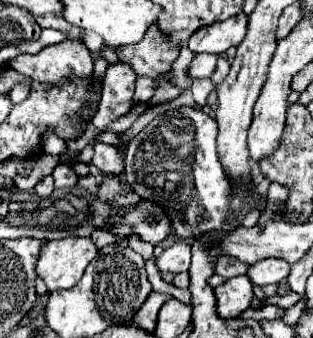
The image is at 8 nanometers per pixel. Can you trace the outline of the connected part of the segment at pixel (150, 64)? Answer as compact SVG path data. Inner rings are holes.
M153 25L153 29L149 29L143 41L133 45L133 57L141 57L141 63L135 65L135 73L157 77L171 69L177 55L179 49L173 49L173 45L169 45L167 37L159 31L159 27Z

